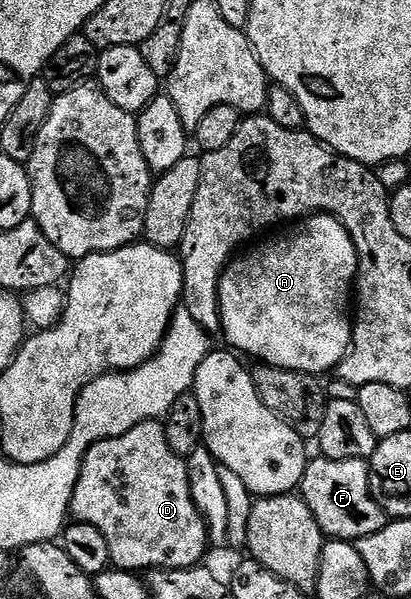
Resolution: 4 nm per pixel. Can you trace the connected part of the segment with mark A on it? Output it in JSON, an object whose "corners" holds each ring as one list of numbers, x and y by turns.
{"corners":[[317,213,309,216,300,227,301,229,297,233,292,233,289,237,284,237,281,241,274,242,273,245,257,244,255,247,252,247,257,247,257,249,249,248,247,251,244,251,249,251,249,253,241,252,239,256,228,262,228,266,224,269,224,274,220,276,220,323,222,334,224,333,225,339,233,345,229,346,237,354,245,355,244,353,249,353,250,356,257,357,255,359,257,362,265,365,277,365,283,369,293,369,299,373,311,373,313,375,331,374,352,347,354,317,350,312,350,306,354,301,356,271,360,267,360,257,356,254,356,248,346,231,346,227,338,218,332,217,329,213]]}

